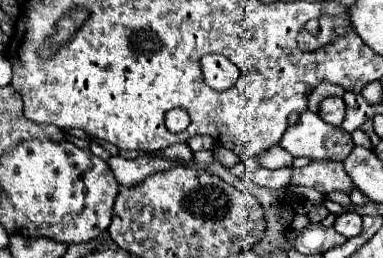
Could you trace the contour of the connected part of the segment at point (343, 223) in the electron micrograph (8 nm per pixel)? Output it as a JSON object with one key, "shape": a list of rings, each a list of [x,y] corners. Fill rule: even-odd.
{"shape":[[[343,213],[335,219],[335,229],[343,237],[357,237],[361,233],[361,215],[357,213]]]}

